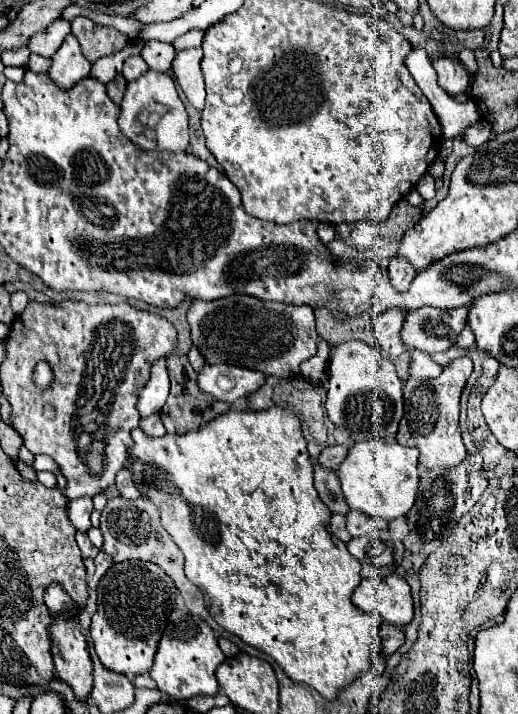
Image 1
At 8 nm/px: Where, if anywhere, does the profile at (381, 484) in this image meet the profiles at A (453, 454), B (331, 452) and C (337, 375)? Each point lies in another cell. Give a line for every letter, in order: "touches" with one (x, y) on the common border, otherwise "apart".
A: touches (410, 446)
B: touches (343, 459)
C: touches (375, 437)

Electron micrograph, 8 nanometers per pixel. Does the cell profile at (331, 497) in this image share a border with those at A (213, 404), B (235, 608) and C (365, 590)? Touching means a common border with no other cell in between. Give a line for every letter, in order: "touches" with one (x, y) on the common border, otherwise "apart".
A: apart
B: touches (315, 488)
C: apart

